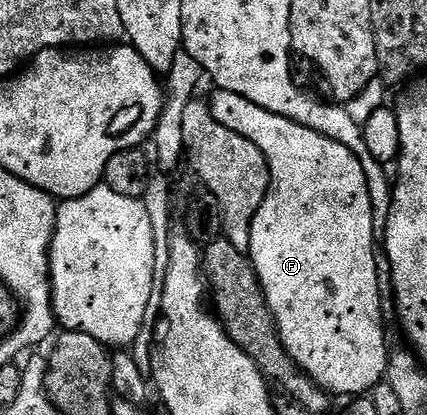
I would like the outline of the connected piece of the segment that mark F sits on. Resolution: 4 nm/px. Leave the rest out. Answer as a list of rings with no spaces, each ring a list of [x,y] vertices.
[[[219,89],[213,90],[210,106],[214,121],[218,125],[232,127],[234,133],[246,137],[246,141],[254,141],[258,149],[268,162],[268,172],[272,178],[268,182],[268,192],[254,217],[254,225],[250,229],[250,249],[247,254],[252,260],[252,267],[256,270],[256,276],[260,278],[260,284],[264,290],[266,301],[272,310],[272,316],[276,319],[276,328],[280,331],[280,340],[290,353],[290,357],[310,376],[322,390],[329,396],[348,395],[347,397],[364,397],[377,387],[388,374],[388,357],[390,347],[384,344],[384,322],[386,316],[380,308],[380,267],[376,264],[376,251],[378,255],[378,236],[374,233],[374,217],[372,216],[372,198],[366,181],[366,173],[362,173],[362,165],[358,165],[358,157],[346,149],[346,145],[338,145],[330,137],[322,133],[314,133],[314,129],[306,129],[286,117],[278,117],[278,113],[270,113],[270,109],[262,109],[262,105],[254,105],[254,101],[246,101],[238,93],[230,93]]]

